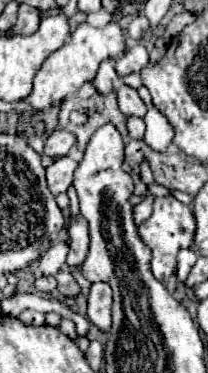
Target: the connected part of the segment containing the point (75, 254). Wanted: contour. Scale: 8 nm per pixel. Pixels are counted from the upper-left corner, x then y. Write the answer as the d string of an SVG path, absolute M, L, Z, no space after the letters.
M74 216L68 222L68 260L66 264L80 266L88 254L88 222L84 222L84 216Z

